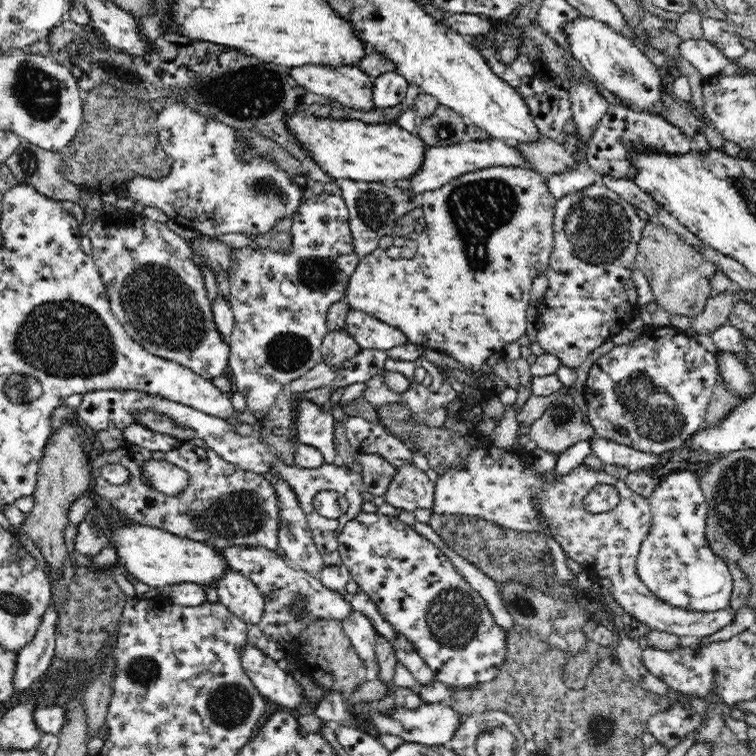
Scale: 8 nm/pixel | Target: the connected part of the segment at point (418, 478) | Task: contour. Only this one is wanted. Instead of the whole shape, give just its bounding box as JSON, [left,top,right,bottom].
[375,464,435,512]

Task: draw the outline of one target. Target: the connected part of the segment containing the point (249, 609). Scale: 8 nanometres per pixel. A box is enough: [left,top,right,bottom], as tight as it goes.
[215,569,265,626]

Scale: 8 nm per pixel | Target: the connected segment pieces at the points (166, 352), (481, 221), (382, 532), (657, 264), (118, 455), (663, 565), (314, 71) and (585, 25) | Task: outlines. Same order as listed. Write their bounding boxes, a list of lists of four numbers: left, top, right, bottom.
[[87,212,230,379],[346,167,557,417],[337,511,507,690],[635,218,719,317],[90,436,279,551],[637,469,733,612],[290,64,375,111],[566,15,664,115]]

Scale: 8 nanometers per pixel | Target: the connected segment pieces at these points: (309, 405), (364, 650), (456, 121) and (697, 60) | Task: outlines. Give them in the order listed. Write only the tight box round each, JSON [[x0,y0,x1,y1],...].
[[294,399,337,464],[343,610,379,678],[416,104,467,146],[679,40,750,78]]

